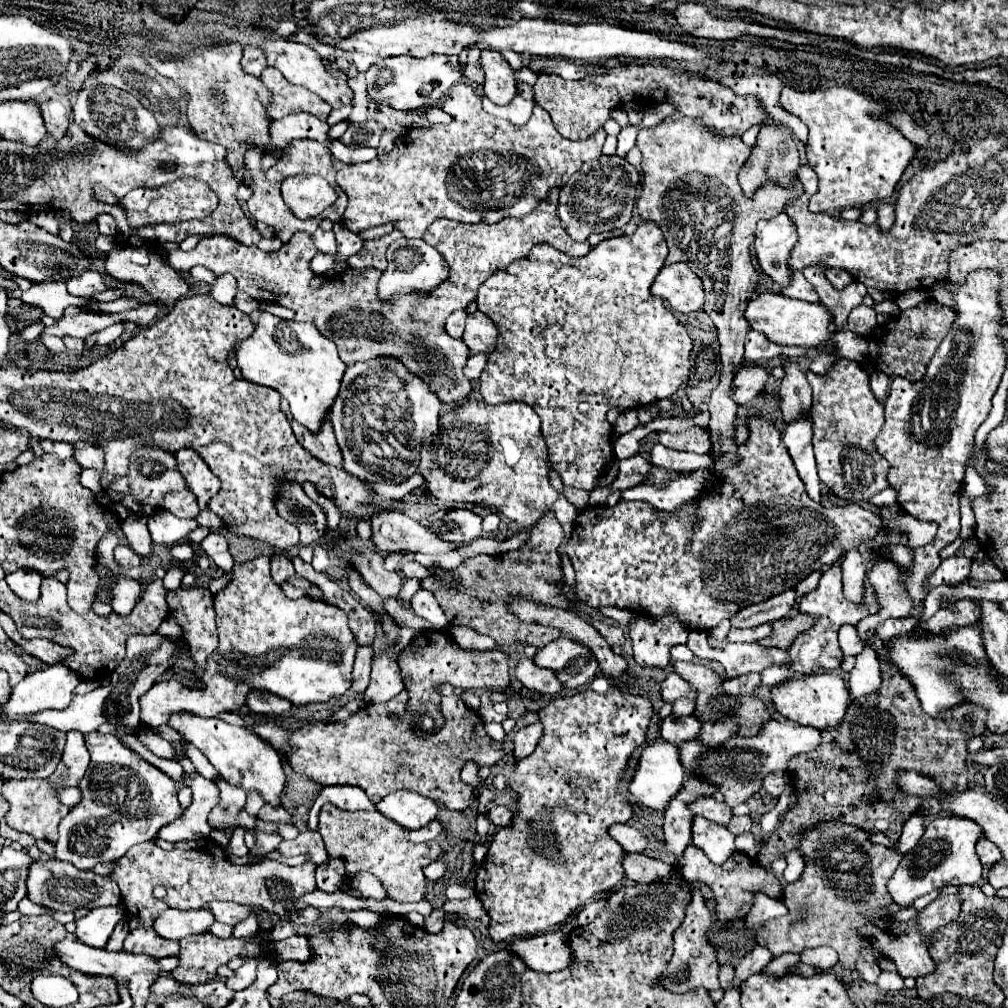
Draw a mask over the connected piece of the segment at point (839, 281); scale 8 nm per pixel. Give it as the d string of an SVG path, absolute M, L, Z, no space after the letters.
M831 268L831 270L825 272L825 276L827 276L827 280L829 280L837 290L843 290L845 286L851 284L851 274L845 272L845 270L841 270L841 268Z

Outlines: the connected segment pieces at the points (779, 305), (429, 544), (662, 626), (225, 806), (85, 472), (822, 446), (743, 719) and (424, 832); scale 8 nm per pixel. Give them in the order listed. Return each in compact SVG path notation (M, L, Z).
M765 292L757 298L751 298L745 310L745 320L749 322L751 330L763 334L767 340L783 346L805 346L805 348L823 348L831 336L831 314L821 304L809 304L803 300L793 300L781 294Z
M381 510L371 524L371 542L381 552L423 552L423 554L443 554L455 550L453 544L437 538L435 532L423 524L407 518L397 510Z
M635 616L629 624L635 662L641 666L667 668L673 644L685 644L689 630L673 616Z
M221 776L215 780L219 790L221 790L221 802L211 810L209 814L209 824L213 830L229 830L237 822L239 810L245 806L245 796L247 792L243 788L237 788L223 780Z
M83 469L80 474L81 484L90 489L94 494L102 491L102 486L100 484L100 472L95 469Z
M841 360L831 368L829 374L817 376L807 372L807 380L813 388L813 450L817 460L817 470L821 482L841 496L843 484L843 498L853 498L859 486L859 502L869 500L875 492L885 490L887 484L887 460L873 448L873 436L879 434L885 418L883 406L875 400L869 378L863 368L855 362Z
M671 660L671 666L673 670L683 676L683 680L689 680L689 684L693 684L695 692L697 692L697 704L695 704L695 716L701 720L701 722L717 722L717 720L723 720L725 716L731 716L737 720L739 724L739 734L741 736L755 736L761 728L763 722L771 720L769 716L769 710L767 706L755 696L735 696L735 694L727 694L723 690L723 684L719 682L717 674L713 670L709 670L707 666L703 664L695 664L695 662L679 662L679 660Z
M433 820L433 822L429 822L425 828L421 828L421 830L411 830L411 832L407 832L407 838L413 840L413 842L429 842L429 840L437 838L437 834L439 834L441 830L443 830L441 822L439 822L439 820Z

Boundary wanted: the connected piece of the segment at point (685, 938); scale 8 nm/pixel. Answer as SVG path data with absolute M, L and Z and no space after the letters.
M691 886L691 890L692 900L691 904L687 906L687 918L673 934L673 958L669 960L663 976L659 978L659 986L665 986L665 990L677 992L677 994L685 994L693 988L705 988L705 990L719 988L719 980L717 980L719 964L715 958L715 950L711 948L711 944L705 938L705 934L711 928L713 916L709 912L709 908L705 906L705 900L700 892L693 886Z

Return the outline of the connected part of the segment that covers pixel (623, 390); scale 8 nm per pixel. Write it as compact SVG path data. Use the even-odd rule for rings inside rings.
M641 222L639 228L633 234L625 234L625 236L619 236L619 238L603 240L599 246L595 246L583 258L569 258L569 256L561 254L559 250L555 250L549 244L535 244L527 258L513 262L503 272L501 270L495 272L489 280L485 280L481 284L481 288L477 292L477 310L487 314L497 324L499 344L501 344L497 348L497 352L491 354L485 372L481 372L481 378L479 378L481 396L489 404L501 404L501 402L525 402L525 404L531 404L531 408L541 418L541 434L545 442L547 442L549 458L553 458L553 470L559 472L559 476L561 476L565 486L573 486L573 488L581 488L581 490L595 490L597 488L599 478L605 474L607 464L613 460L611 424L607 422L607 412L611 408L629 410L629 408L635 408L635 406L651 406L657 400L675 394L679 390L679 386L689 380L689 368L691 368L689 354L691 354L691 346L693 346L691 338L689 338L685 326L665 308L665 304L649 292L649 286L653 284L653 278L657 276L657 272L665 264L665 258L667 258L667 244L665 244L665 238L663 238L661 230L653 222ZM523 270L527 270L527 274L525 274L527 278L529 278L529 272L541 272L541 278L537 276L537 280L533 280L533 276L531 276L531 286L527 284L527 290L523 290Z

